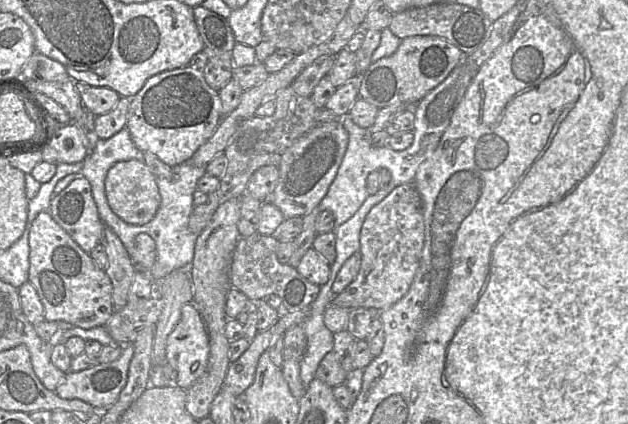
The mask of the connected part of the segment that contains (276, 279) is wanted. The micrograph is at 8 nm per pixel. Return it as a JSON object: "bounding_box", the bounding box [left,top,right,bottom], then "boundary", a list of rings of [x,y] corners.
{"bounding_box":[230,232,321,311],"boundary":[[[257,232],[247,237],[240,236],[231,261],[230,284],[233,288],[245,294],[251,303],[263,301],[268,295],[275,294],[282,300],[282,311],[306,310],[318,297],[321,287],[305,279],[296,268],[279,262],[276,254],[278,243],[273,235],[261,235]]]}

